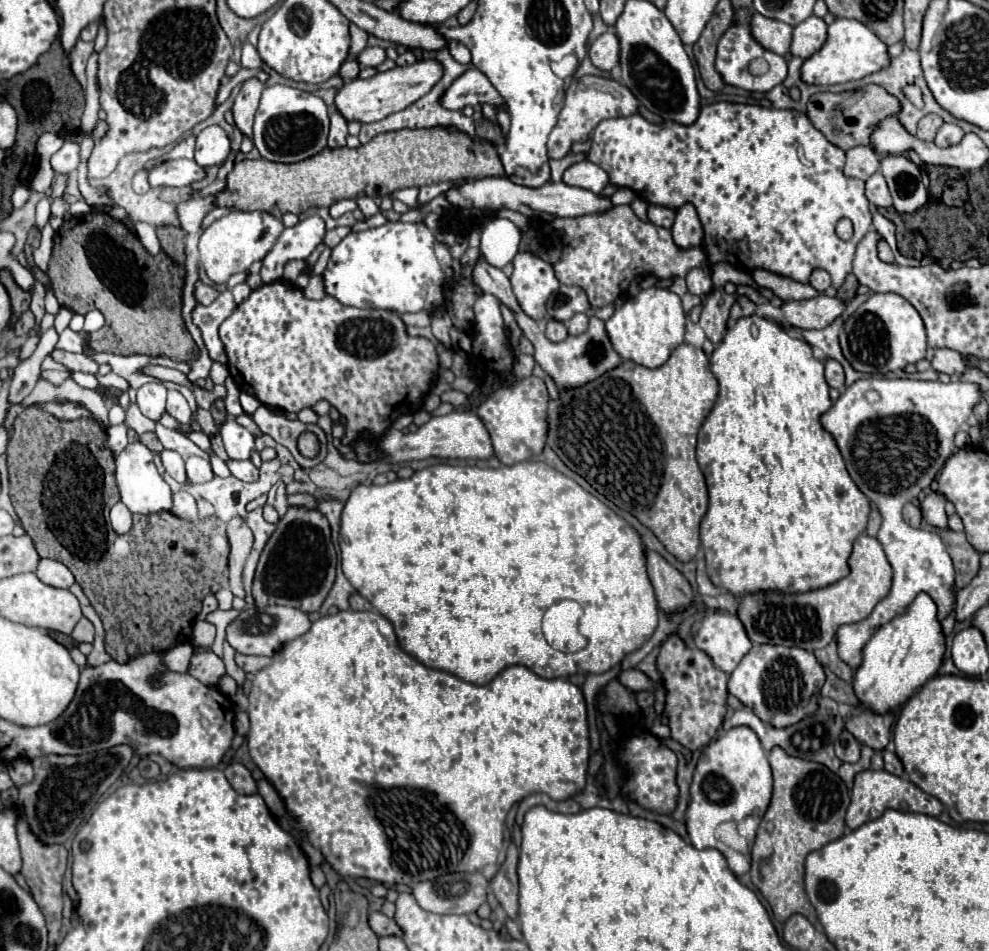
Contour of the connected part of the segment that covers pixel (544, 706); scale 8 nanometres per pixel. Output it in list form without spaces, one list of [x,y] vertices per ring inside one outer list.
[[[345,610],[333,616],[323,616],[311,624],[307,634],[283,644],[275,652],[273,662],[255,674],[247,714],[251,720],[247,744],[253,762],[285,798],[287,810],[295,818],[295,828],[307,832],[311,844],[323,852],[325,860],[341,876],[363,876],[383,884],[413,886],[423,880],[435,880],[441,874],[479,872],[487,864],[497,862],[499,850],[503,848],[505,818],[513,804],[533,792],[549,794],[553,800],[567,800],[581,794],[587,784],[591,744],[585,698],[579,687],[563,678],[539,678],[525,666],[509,666],[485,686],[469,684],[449,672],[427,668],[407,654],[399,646],[393,624],[379,612]]]

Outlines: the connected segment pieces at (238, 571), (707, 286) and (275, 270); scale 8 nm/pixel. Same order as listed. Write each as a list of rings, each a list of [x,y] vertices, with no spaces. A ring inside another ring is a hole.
[[[233,518],[227,524],[227,538],[229,538],[229,586],[235,596],[245,598],[243,590],[243,566],[253,546],[253,532],[241,518]]]
[[[693,268],[687,272],[687,288],[691,294],[697,296],[705,296],[711,292],[713,284],[711,284],[711,276],[703,270],[703,268]]]
[[[309,216],[293,228],[285,228],[277,238],[277,244],[265,254],[261,266],[261,278],[265,284],[281,280],[283,268],[291,260],[307,260],[311,252],[321,244],[325,224],[319,216]]]

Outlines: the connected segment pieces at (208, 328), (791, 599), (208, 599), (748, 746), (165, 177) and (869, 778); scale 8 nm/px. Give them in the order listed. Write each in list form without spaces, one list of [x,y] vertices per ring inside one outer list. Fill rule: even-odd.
[[[235,274],[229,284],[227,284],[227,290],[223,294],[219,294],[213,304],[209,306],[201,306],[197,304],[191,318],[193,318],[193,324],[201,330],[201,336],[203,336],[203,342],[205,342],[205,348],[209,352],[209,358],[213,362],[219,362],[219,364],[225,364],[227,362],[227,354],[225,354],[225,348],[221,344],[221,338],[219,338],[219,326],[223,324],[223,320],[235,310],[235,302],[233,302],[233,296],[231,296],[231,288],[233,284],[241,282],[243,280],[243,274]]]
[[[861,534],[853,544],[849,558],[851,574],[827,588],[811,590],[805,594],[781,596],[777,592],[759,592],[743,596],[739,620],[743,622],[753,644],[783,644],[799,646],[805,650],[825,648],[837,634],[841,624],[855,624],[865,620],[873,608],[889,594],[893,568],[877,538]]]
[[[213,594],[207,595],[203,600],[201,613],[196,617],[196,620],[204,620],[206,615],[218,609],[218,602]]]
[[[731,728],[725,732],[721,738],[713,740],[703,752],[697,762],[691,790],[689,790],[689,806],[685,812],[685,826],[687,834],[691,838],[691,844],[695,848],[717,848],[729,862],[729,868],[733,870],[735,876],[741,876],[749,872],[751,868],[751,856],[749,854],[739,854],[727,846],[723,846],[715,836],[713,830],[721,822],[733,820],[737,824],[737,830],[743,838],[747,838],[749,846],[753,844],[757,826],[767,812],[769,800],[771,800],[771,790],[773,790],[773,776],[771,776],[771,766],[767,760],[767,752],[761,748],[761,742],[757,734],[747,728]]]
[[[169,160],[159,164],[149,174],[149,184],[153,188],[159,186],[191,186],[205,178],[205,168],[201,168],[195,160]]]
[[[885,770],[859,772],[855,776],[855,786],[851,790],[851,804],[849,804],[847,818],[845,818],[847,826],[851,830],[857,830],[861,824],[865,824],[869,820],[877,820],[877,816],[881,816],[881,812],[885,812],[885,808],[897,808],[899,812],[925,812],[927,816],[939,816],[943,810],[943,804],[935,796],[921,792],[921,788],[917,788],[907,778],[899,778]]]

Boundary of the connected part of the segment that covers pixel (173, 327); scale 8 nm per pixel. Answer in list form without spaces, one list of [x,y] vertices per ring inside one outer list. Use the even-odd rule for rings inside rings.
[[[93,210],[85,216],[73,216],[69,220],[65,220],[65,224],[55,232],[55,246],[53,246],[53,254],[51,254],[51,260],[49,260],[49,278],[53,282],[53,290],[55,290],[55,296],[59,300],[61,306],[69,308],[71,312],[77,312],[77,314],[87,314],[89,310],[97,308],[101,310],[101,314],[105,316],[105,326],[97,332],[91,334],[91,348],[97,350],[97,352],[111,352],[111,354],[121,354],[121,356],[131,356],[133,352],[141,352],[141,354],[147,354],[147,356],[169,356],[171,360],[179,360],[179,362],[191,362],[199,356],[199,350],[191,338],[191,334],[187,332],[183,320],[181,320],[181,286],[183,286],[183,276],[185,276],[185,270],[183,266],[177,266],[165,252],[157,254],[157,256],[149,256],[149,252],[143,248],[143,244],[139,242],[139,238],[129,232],[121,222],[117,222],[115,218],[111,218],[107,212],[101,212],[101,210]]]

